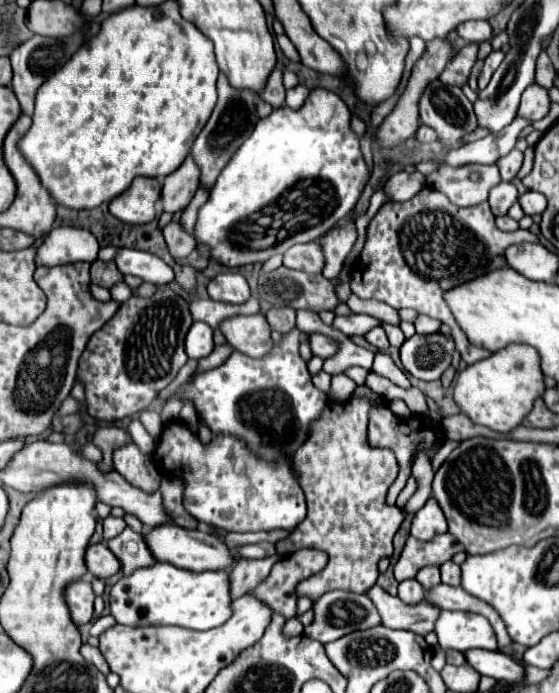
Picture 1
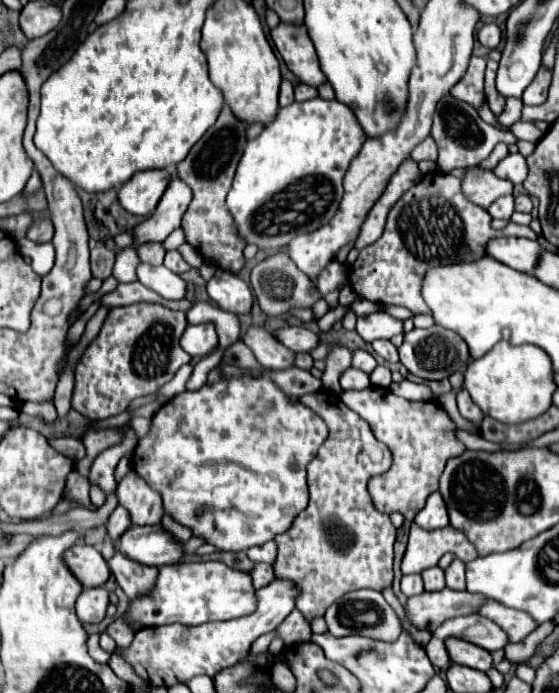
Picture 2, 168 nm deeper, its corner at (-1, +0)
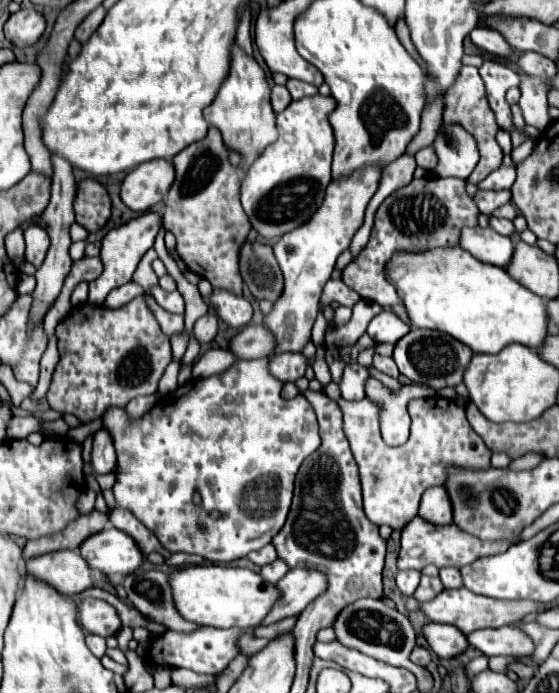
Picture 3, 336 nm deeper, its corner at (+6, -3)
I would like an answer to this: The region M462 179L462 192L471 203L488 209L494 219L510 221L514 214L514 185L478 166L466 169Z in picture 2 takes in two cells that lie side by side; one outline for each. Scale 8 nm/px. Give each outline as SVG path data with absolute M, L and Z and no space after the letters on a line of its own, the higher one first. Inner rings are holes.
M478 166L466 169L462 179L462 192L471 203L488 209L502 196L513 194L511 181L495 176L493 171L486 171Z
M515 195L502 196L488 208L489 214L494 219L510 221L514 214Z

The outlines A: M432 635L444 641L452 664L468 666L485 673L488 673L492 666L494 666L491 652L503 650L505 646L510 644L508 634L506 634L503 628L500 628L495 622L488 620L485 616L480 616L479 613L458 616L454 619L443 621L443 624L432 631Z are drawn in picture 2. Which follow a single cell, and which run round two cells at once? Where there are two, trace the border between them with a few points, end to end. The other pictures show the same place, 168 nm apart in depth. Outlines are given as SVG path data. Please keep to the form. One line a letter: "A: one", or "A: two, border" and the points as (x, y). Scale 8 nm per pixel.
A: two, border (444, 641), (450, 636), (455, 636), (475, 643), (490, 653)

